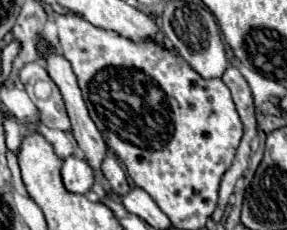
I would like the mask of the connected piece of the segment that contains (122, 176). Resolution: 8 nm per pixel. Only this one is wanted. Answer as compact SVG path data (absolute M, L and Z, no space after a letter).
M106 156L104 162L102 162L102 174L106 176L106 180L110 182L110 188L124 196L130 192L130 186L128 186L128 180L126 180L126 172L122 170L122 166L118 164L118 160L114 156Z

